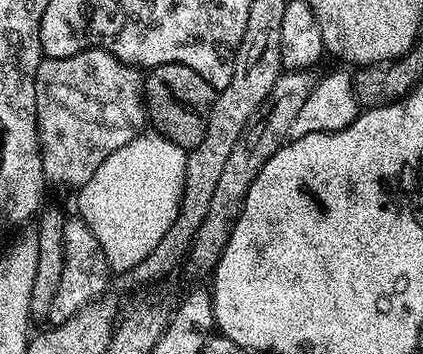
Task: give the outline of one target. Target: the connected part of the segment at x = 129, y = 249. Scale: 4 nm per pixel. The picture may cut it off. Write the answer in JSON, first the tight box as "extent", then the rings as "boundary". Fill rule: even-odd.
{"extent":[78,132,186,272],"boundary":[[[144,132],[132,138],[130,144],[118,148],[118,152],[108,154],[106,160],[102,160],[98,172],[90,176],[85,186],[79,187],[78,217],[88,225],[90,232],[94,232],[98,244],[102,244],[102,252],[106,252],[106,260],[113,271],[127,272],[142,264],[142,260],[154,252],[162,236],[166,236],[170,224],[174,224],[180,211],[180,198],[184,194],[185,157],[186,151],[169,138],[155,132]]]}

